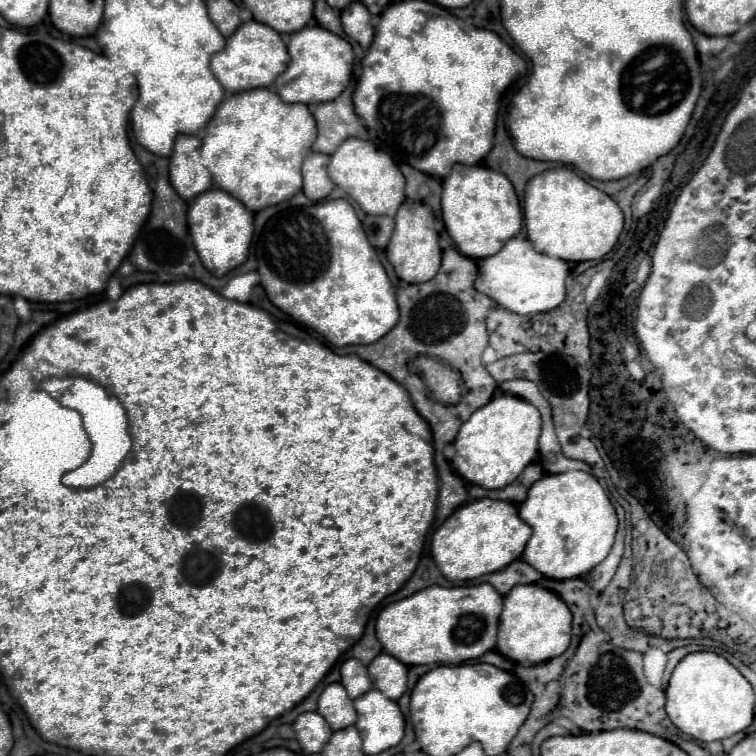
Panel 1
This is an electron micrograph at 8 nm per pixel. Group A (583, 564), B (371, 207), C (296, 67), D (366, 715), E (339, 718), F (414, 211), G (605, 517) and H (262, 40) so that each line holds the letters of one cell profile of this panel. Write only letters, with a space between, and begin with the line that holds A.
A G
B
C
D
E
F
H

